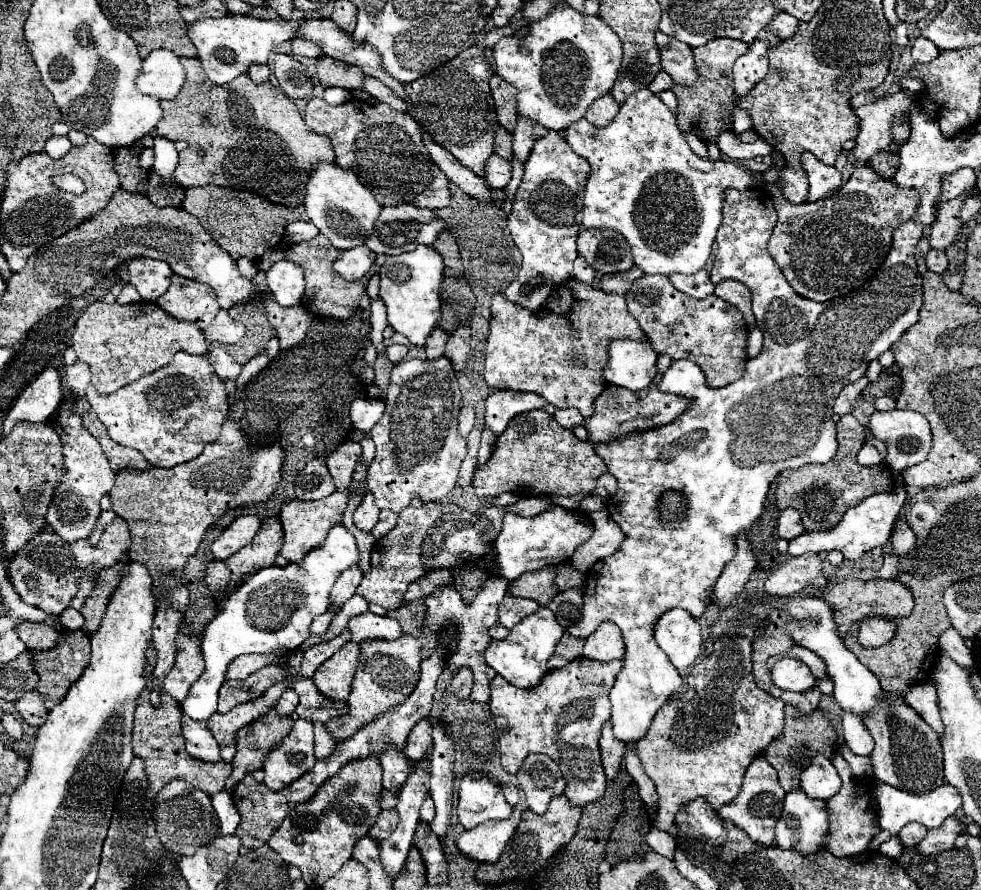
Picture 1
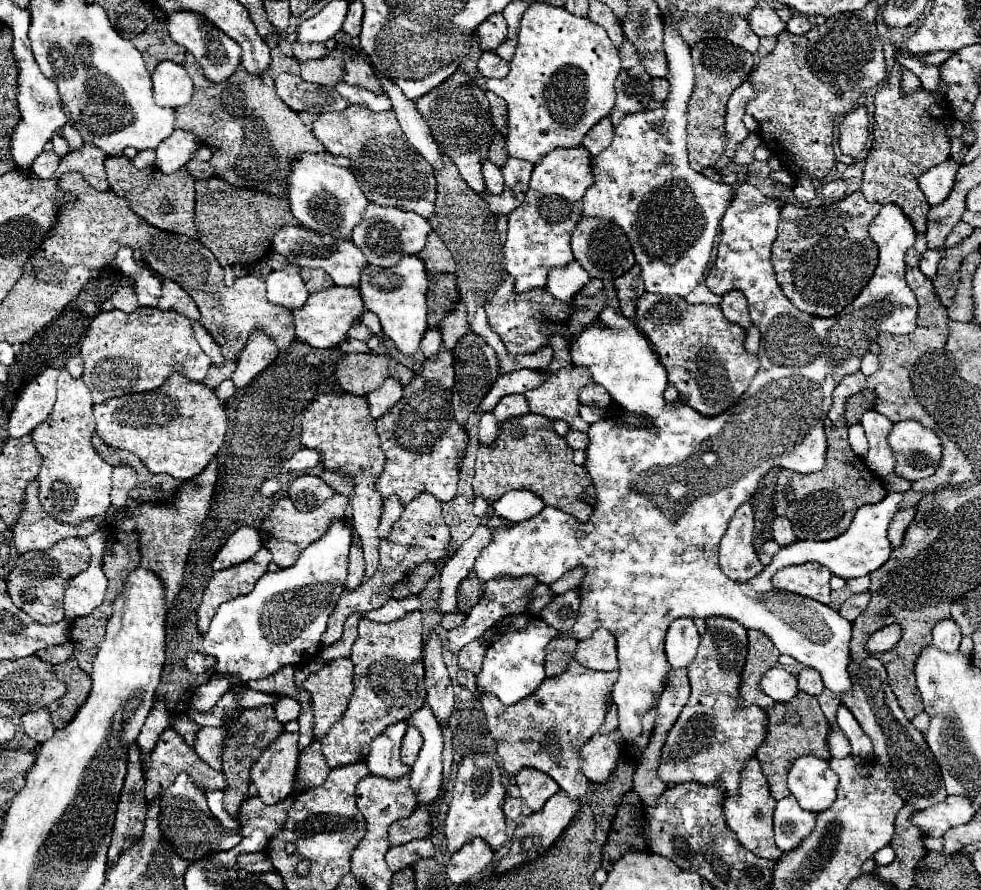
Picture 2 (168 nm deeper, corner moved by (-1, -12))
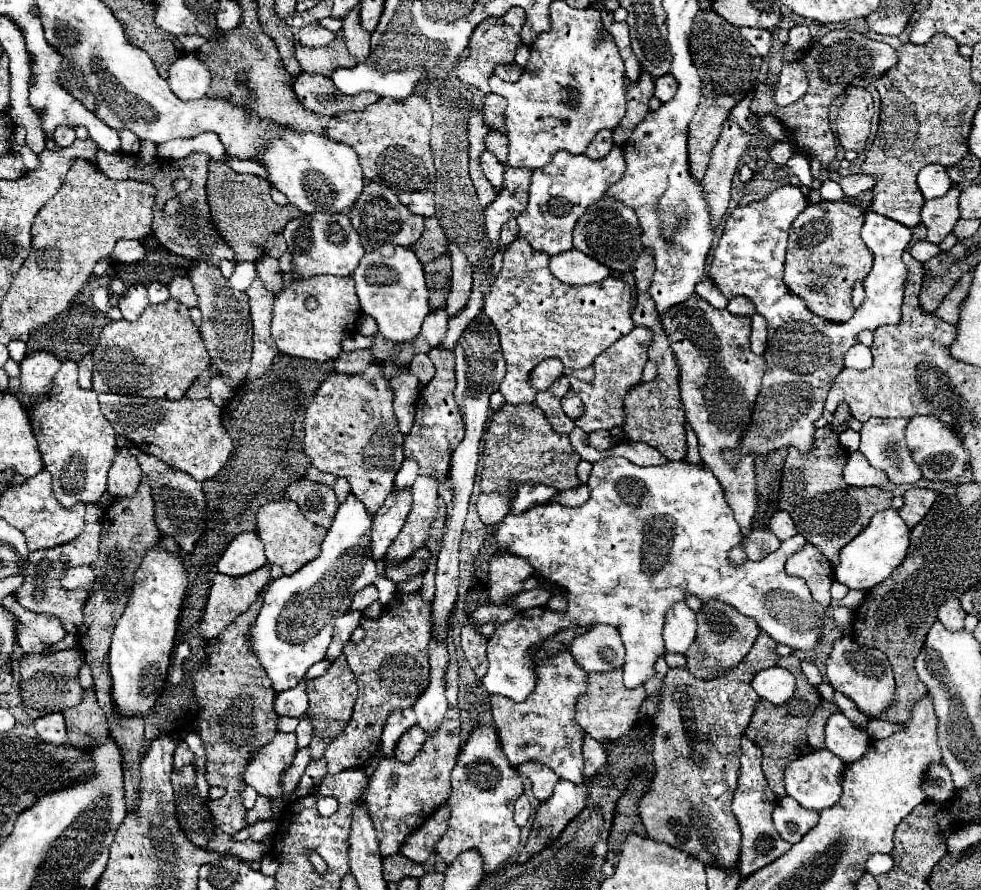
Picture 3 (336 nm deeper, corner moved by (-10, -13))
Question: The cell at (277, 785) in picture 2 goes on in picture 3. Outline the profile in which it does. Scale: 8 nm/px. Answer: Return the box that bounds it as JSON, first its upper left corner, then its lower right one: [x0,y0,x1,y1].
[241,732,297,798]

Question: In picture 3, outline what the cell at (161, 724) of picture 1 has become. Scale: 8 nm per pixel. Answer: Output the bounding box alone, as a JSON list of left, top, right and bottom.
[175,740,193,768]

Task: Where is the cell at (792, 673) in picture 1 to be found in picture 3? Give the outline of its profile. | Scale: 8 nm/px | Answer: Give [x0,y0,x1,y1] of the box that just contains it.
[751,666,795,704]

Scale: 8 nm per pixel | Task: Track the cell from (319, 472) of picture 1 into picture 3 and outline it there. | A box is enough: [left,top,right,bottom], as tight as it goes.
[285,478,337,528]

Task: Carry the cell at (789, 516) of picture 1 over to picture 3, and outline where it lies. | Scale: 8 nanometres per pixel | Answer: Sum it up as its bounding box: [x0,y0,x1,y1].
[769,510,797,540]

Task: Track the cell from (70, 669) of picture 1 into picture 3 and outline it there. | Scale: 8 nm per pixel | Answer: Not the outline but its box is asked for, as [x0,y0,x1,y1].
[63,690,109,748]

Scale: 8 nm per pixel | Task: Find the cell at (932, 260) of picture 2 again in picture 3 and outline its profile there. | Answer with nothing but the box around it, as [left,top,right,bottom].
[909,240,939,262]

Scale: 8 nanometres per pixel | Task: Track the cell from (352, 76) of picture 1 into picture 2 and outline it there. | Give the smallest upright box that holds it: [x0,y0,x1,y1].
[300,49,344,87]

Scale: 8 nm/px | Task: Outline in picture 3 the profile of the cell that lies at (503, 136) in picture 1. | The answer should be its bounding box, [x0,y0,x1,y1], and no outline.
[485,130,507,164]

